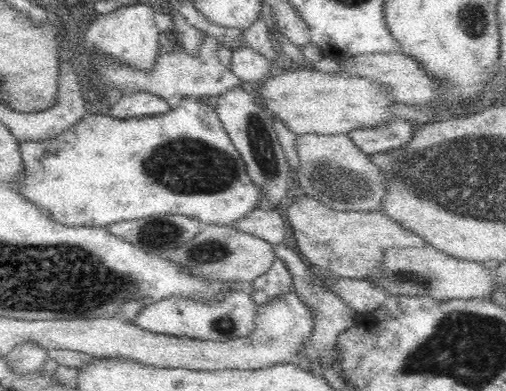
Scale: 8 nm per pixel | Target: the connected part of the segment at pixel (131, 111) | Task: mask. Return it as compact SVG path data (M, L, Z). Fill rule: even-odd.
M135 92L121 96L109 107L109 114L113 118L125 119L164 113L169 109L169 104L164 98L159 98L149 92Z

